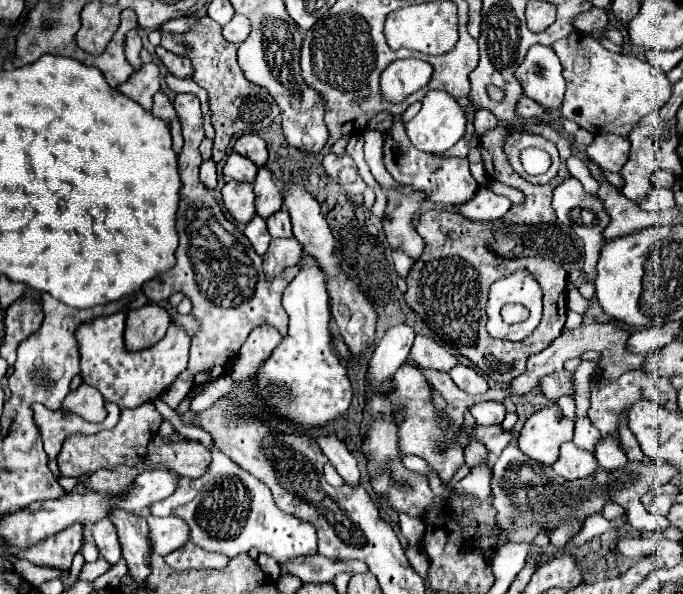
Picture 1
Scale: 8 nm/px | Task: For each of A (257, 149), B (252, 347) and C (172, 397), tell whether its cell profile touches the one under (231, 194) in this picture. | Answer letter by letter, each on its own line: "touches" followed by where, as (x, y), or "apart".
A: apart
B: apart
C: touches (226, 214)

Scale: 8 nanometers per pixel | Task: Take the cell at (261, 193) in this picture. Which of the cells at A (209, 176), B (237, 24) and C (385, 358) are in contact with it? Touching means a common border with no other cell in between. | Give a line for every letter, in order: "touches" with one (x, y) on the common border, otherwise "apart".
A: apart
B: apart
C: apart

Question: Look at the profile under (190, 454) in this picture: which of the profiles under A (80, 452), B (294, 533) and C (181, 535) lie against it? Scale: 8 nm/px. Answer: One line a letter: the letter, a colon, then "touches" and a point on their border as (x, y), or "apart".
A: touches (147, 447)
B: touches (201, 475)
C: apart

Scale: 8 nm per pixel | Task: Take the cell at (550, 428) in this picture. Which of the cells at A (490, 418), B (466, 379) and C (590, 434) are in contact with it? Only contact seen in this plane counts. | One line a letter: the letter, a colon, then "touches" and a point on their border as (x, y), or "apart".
A: apart
B: apart
C: touches (573, 429)

